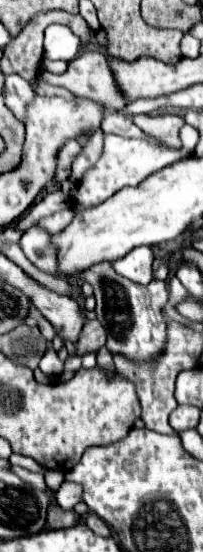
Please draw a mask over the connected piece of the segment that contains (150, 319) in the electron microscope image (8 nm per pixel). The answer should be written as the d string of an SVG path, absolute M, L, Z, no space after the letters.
M109 261L91 265L89 269L81 271L77 277L83 283L89 283L95 291L95 299L97 299L95 313L97 313L97 319L107 329L107 347L109 347L109 351L111 353L123 353L125 357L129 357L133 361L151 361L151 359L155 359L157 351L161 351L161 343L165 343L165 321L163 321L161 313L153 313L153 303L149 303L149 289L121 277Z

